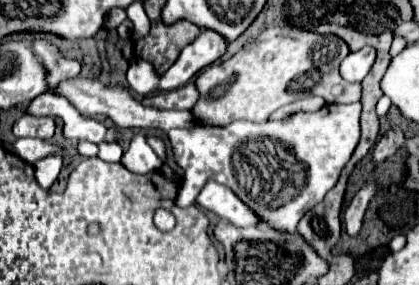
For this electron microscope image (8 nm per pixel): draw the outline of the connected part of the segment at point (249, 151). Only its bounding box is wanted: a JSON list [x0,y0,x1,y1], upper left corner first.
[169,102,361,232]

